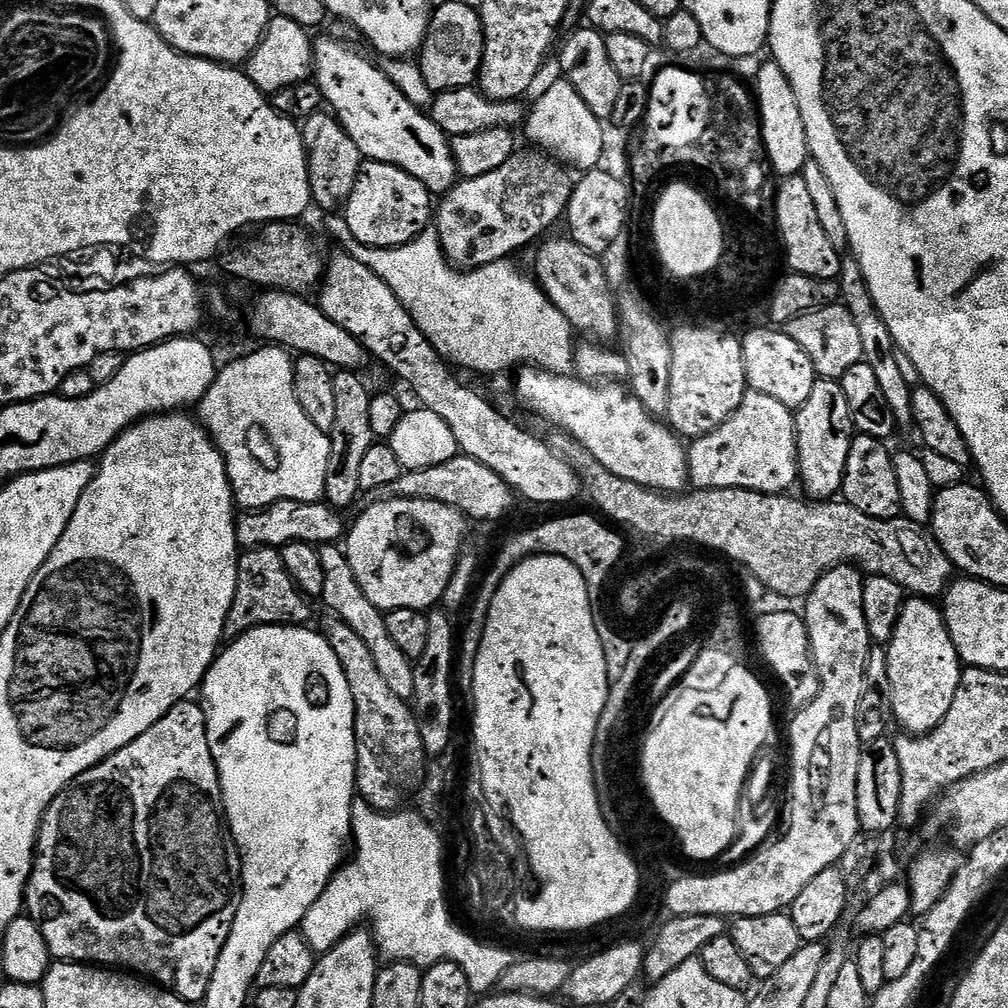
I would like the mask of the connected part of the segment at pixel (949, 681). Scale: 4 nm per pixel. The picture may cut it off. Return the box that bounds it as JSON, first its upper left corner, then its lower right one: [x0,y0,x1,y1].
[886,598,962,737]

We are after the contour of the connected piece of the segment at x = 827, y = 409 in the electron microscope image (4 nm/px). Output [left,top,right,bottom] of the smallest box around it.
[794,379,854,502]

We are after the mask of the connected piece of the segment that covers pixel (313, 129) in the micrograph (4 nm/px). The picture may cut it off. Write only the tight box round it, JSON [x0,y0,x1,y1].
[302,110,364,210]

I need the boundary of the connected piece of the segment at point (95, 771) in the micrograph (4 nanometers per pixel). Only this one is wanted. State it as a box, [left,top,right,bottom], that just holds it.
[26,699,242,1006]

